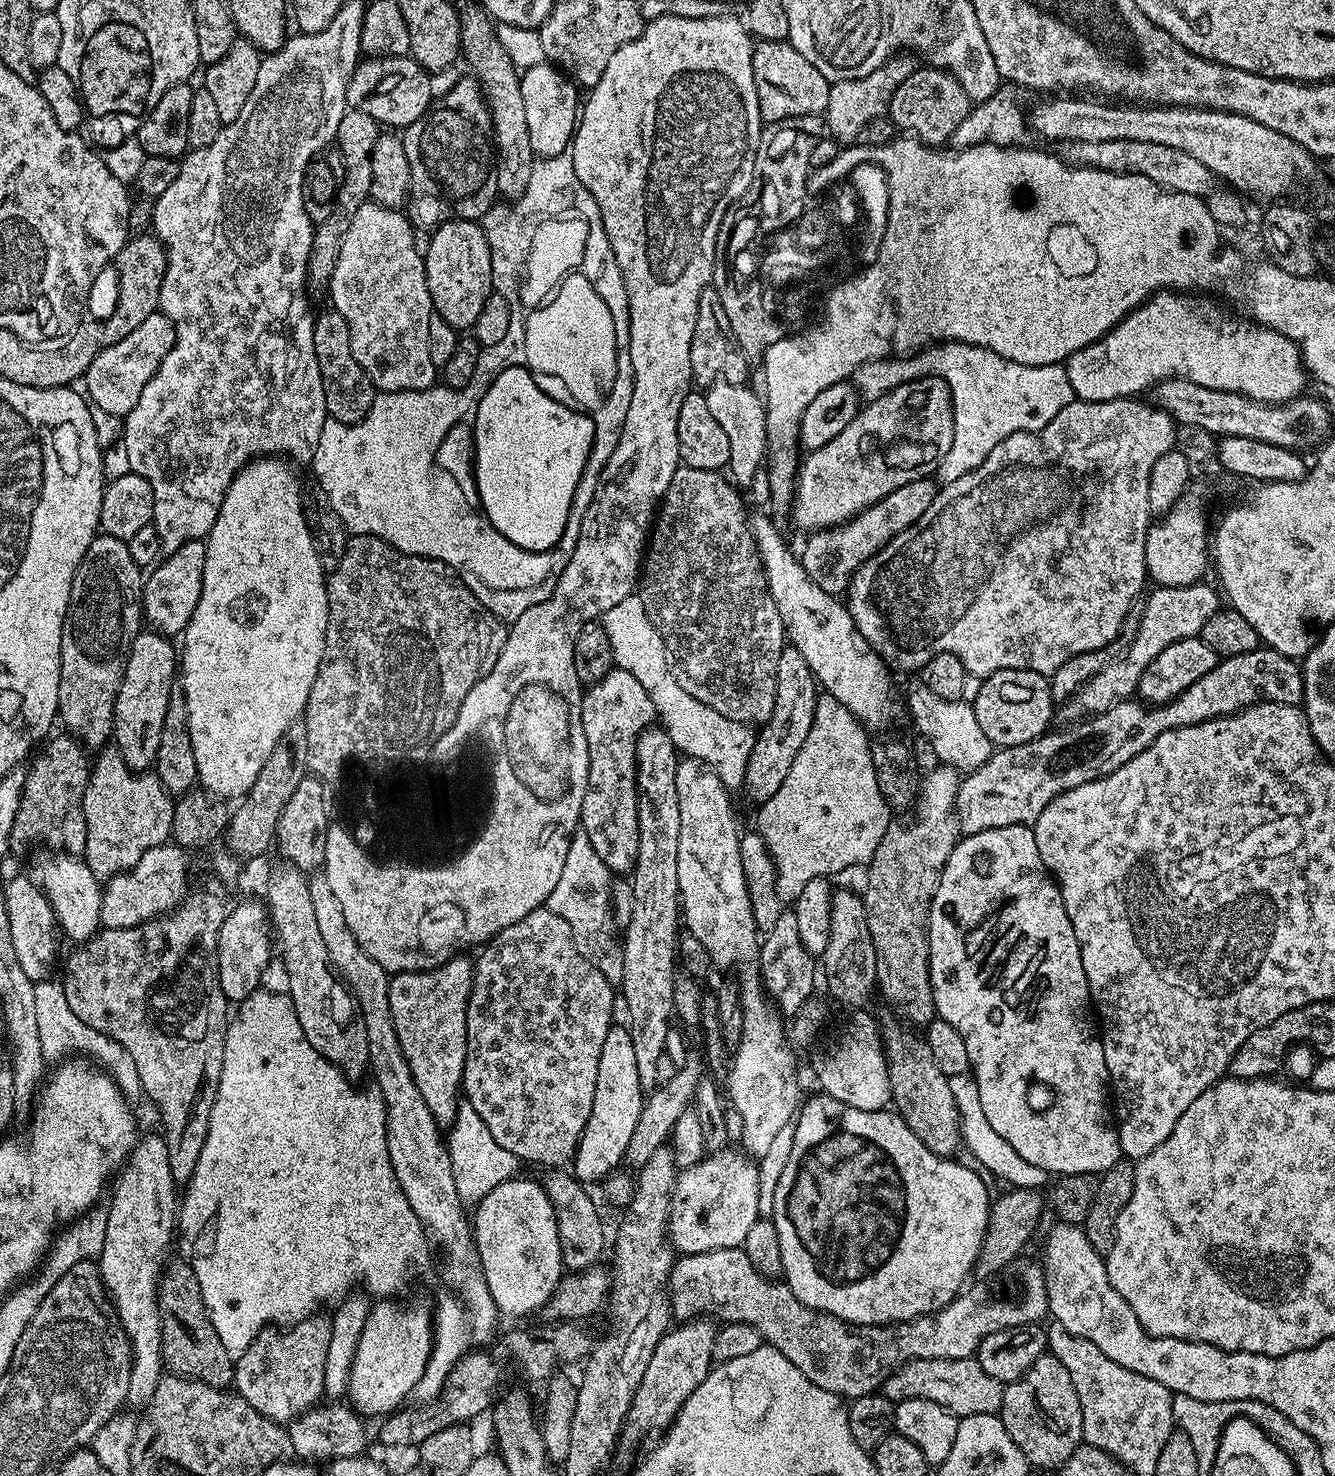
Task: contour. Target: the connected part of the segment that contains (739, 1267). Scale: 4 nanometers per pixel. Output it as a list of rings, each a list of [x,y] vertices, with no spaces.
[[[738,1247],[719,1248],[699,1252],[693,1256],[681,1255],[673,1263],[666,1291],[672,1304],[673,1317],[677,1321],[704,1317],[730,1324],[746,1322],[758,1329],[761,1337],[771,1347],[786,1354],[786,1358],[790,1358],[790,1362],[794,1362],[794,1366],[798,1366],[798,1370],[802,1370],[802,1374],[806,1374],[806,1378],[810,1378],[814,1386],[822,1386],[822,1390],[830,1390],[841,1398],[855,1398],[883,1389],[884,1379],[907,1360],[966,1360],[975,1357],[978,1346],[982,1338],[986,1338],[986,1334],[994,1334],[998,1330],[1023,1324],[1040,1324],[1043,1316],[1049,1315],[1046,1278],[1039,1263],[1028,1264],[1021,1270],[1020,1296],[1014,1297],[1013,1300],[1008,1296],[995,1296],[994,1293],[988,1292],[988,1286],[984,1282],[973,1283],[967,1290],[961,1291],[955,1300],[951,1300],[947,1308],[939,1308],[937,1312],[932,1312],[928,1316],[918,1316],[914,1320],[906,1320],[899,1324],[850,1324],[847,1320],[830,1315],[829,1312],[819,1312],[806,1306],[788,1289],[787,1283],[758,1274],[758,1270],[754,1270],[754,1262],[746,1258],[743,1247]]]

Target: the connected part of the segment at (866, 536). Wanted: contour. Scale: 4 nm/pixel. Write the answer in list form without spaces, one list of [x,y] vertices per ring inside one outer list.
[[[931,479],[915,480],[906,486],[898,486],[886,498],[882,498],[874,506],[870,506],[865,512],[859,512],[853,520],[847,524],[841,524],[834,528],[822,528],[819,532],[811,533],[804,544],[804,553],[799,553],[798,559],[803,564],[806,574],[826,594],[839,597],[847,593],[848,583],[851,582],[852,576],[858,571],[864,563],[869,560],[874,553],[882,550],[886,542],[890,542],[902,530],[906,530],[930,506],[930,502],[937,494],[938,488],[935,483],[932,485]]]

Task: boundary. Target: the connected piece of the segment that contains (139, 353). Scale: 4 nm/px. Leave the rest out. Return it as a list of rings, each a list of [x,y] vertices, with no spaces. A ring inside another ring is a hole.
[[[157,312],[146,318],[125,338],[108,346],[95,356],[84,375],[89,401],[110,415],[124,417],[137,405],[142,387],[160,368],[162,358],[169,353],[176,342],[175,325]]]

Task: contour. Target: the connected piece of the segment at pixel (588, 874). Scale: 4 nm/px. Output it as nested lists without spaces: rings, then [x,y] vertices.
[[[577,834],[570,842],[570,850],[566,854],[566,866],[562,866],[562,878],[558,878],[558,886],[554,886],[546,906],[551,912],[570,922],[572,933],[582,941],[588,959],[609,982],[616,986],[620,983],[624,969],[622,966],[624,949],[617,936],[616,924],[612,921],[612,892],[608,889],[612,880],[614,880],[613,873],[609,872],[606,862],[602,862],[602,858],[594,854],[590,838]]]

